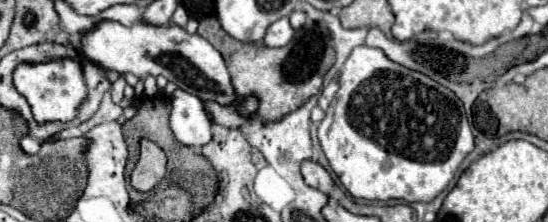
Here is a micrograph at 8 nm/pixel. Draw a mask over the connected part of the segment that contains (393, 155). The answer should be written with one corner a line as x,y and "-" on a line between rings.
359,45
351,51
349,59
345,61
343,69
341,69
341,77
339,77
339,91
335,93
335,99
333,99
333,119
327,121
327,125
323,127
323,121
317,125
317,137
319,137
319,145
331,165
331,169
335,171
337,179
341,181
341,185
357,199
367,199
367,201
389,201
389,199
401,199
401,201
407,201
407,203
415,203
415,201
433,201
453,179
455,171
459,169
461,161
473,151
475,147
475,139
473,139
473,133
469,129
469,123
467,123
467,117
465,117
465,111
463,111
463,105
461,101
445,87
437,85
431,77
419,73
419,71
413,71
413,69
407,69
395,61
391,61
381,49
375,49
375,47
369,47
369,45

